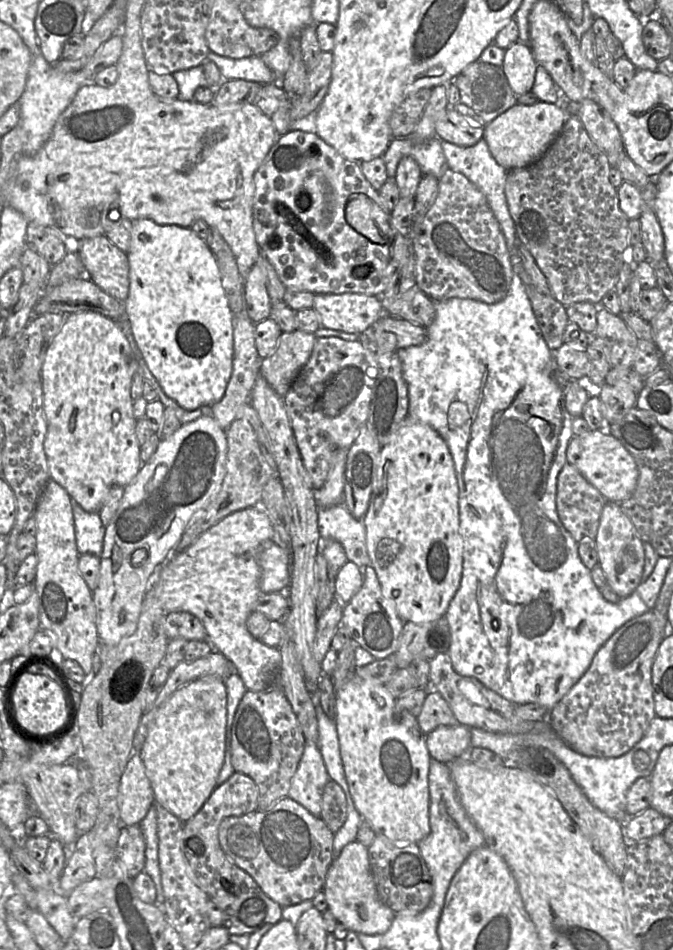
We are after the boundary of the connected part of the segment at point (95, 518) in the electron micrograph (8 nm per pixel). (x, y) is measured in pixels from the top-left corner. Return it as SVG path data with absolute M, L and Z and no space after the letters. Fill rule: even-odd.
M71 498L74 518L76 546L79 554L101 557L106 532L99 513L86 512Z

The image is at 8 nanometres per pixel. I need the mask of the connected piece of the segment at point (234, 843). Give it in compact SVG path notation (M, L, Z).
M289 797L278 800L268 810L223 819L218 830L218 839L225 854L247 872L263 892L281 907L312 900L323 890L328 869L333 861L334 833L329 830L321 817L312 815Z

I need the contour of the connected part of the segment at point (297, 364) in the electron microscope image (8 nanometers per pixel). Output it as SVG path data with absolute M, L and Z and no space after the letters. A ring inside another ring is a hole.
M301 330L282 332L273 352L262 358L260 374L284 397L309 360L316 336Z

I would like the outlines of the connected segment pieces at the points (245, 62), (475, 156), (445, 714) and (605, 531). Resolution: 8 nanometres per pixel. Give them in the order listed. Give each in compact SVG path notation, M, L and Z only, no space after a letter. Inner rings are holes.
M209 52L207 60L218 66L223 80L247 80L260 84L269 84L277 80L274 72L265 65L259 56L233 59Z
M484 138L470 147L457 146L445 140L441 141L441 146L449 169L462 173L485 195L505 237L506 244L511 255L512 264L518 266L521 264L520 255L518 253L519 242L515 223L510 215L505 195L505 184L508 171L499 165L491 155Z
M428 691L421 712L416 719L425 735L439 726L458 724L447 701L437 691Z
M605 503L595 542L598 565L606 576L607 584L620 598L628 597L642 583L641 579L645 563L644 542L640 539L634 525L621 510L618 503Z

